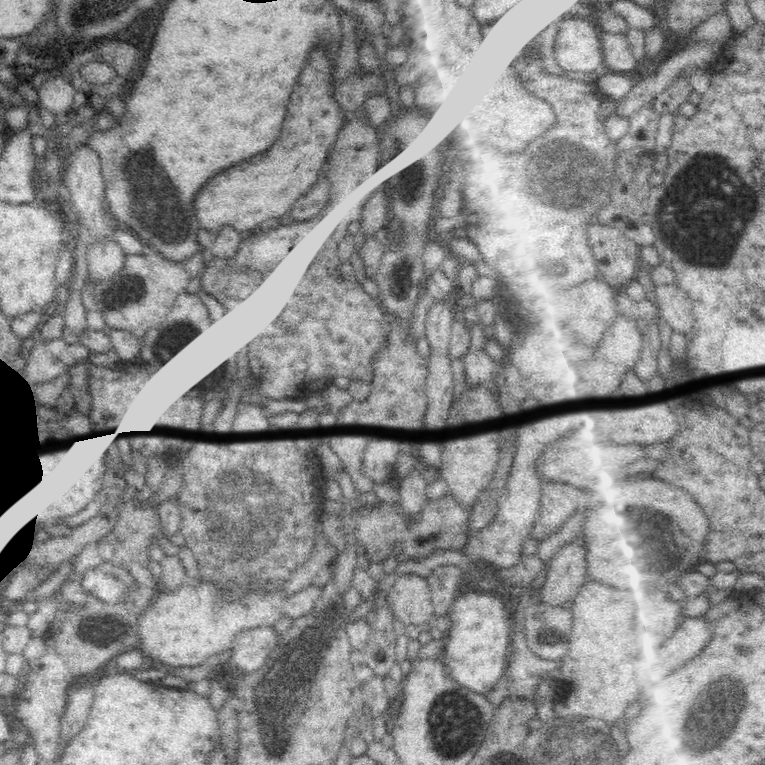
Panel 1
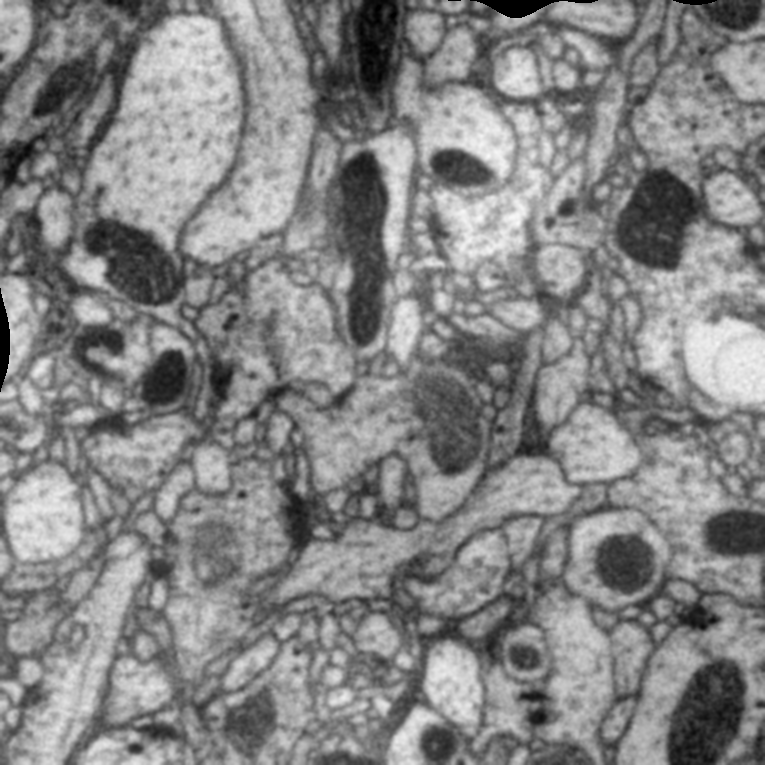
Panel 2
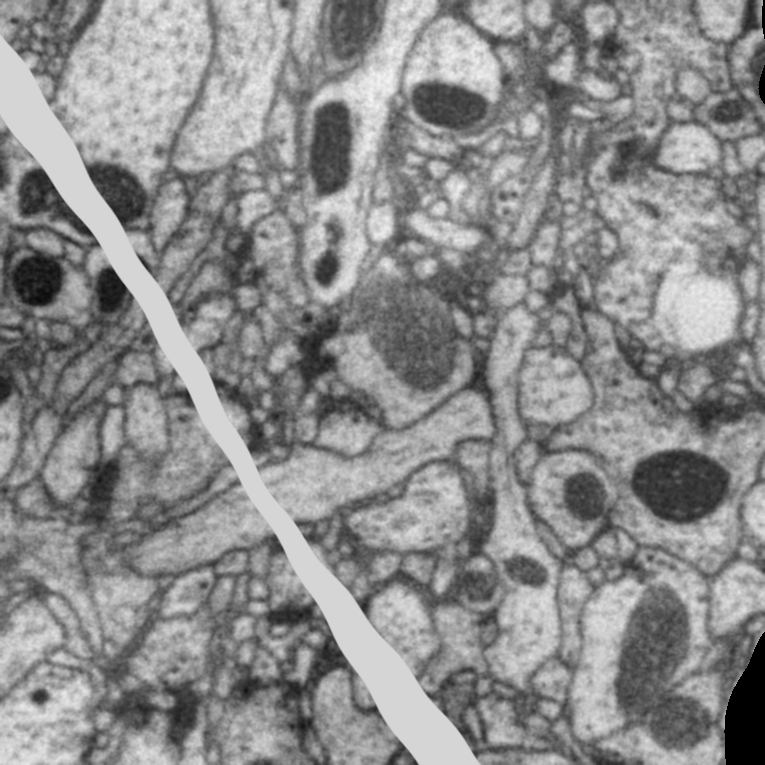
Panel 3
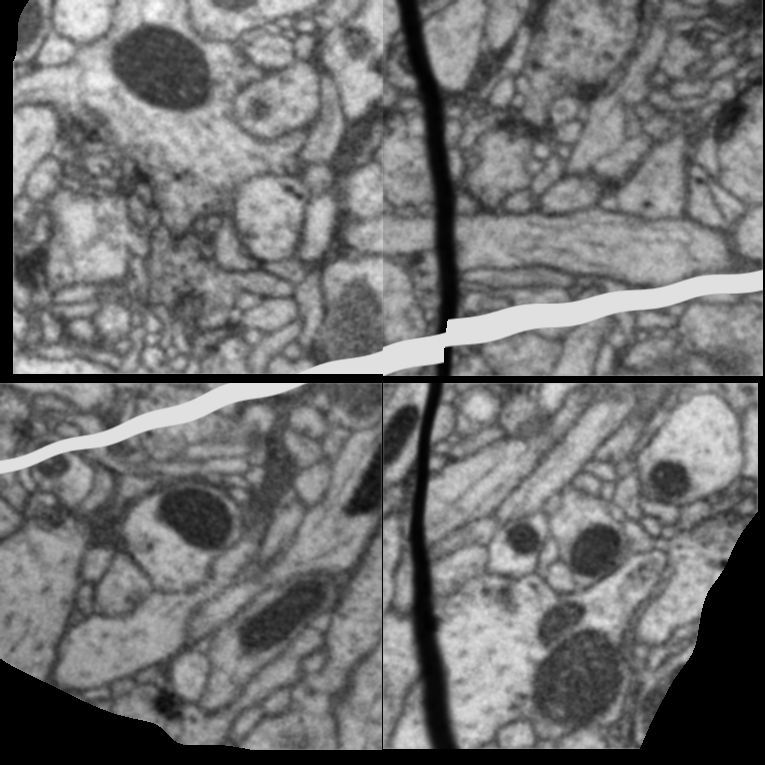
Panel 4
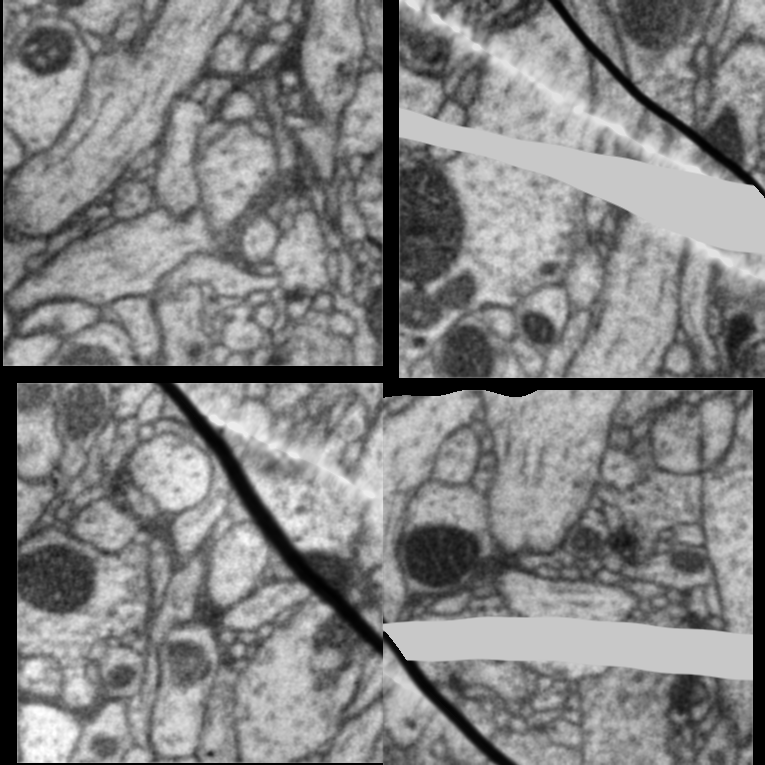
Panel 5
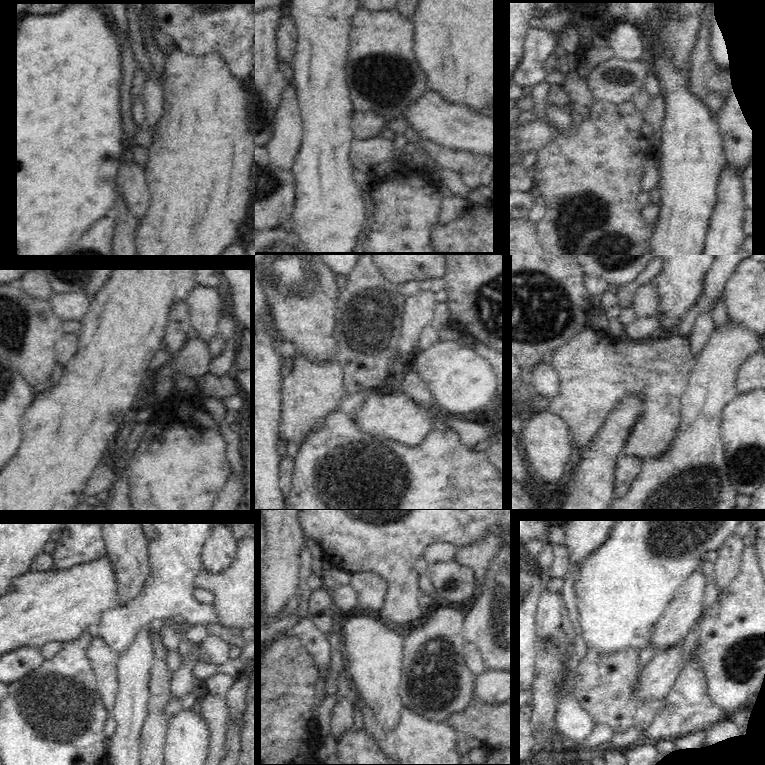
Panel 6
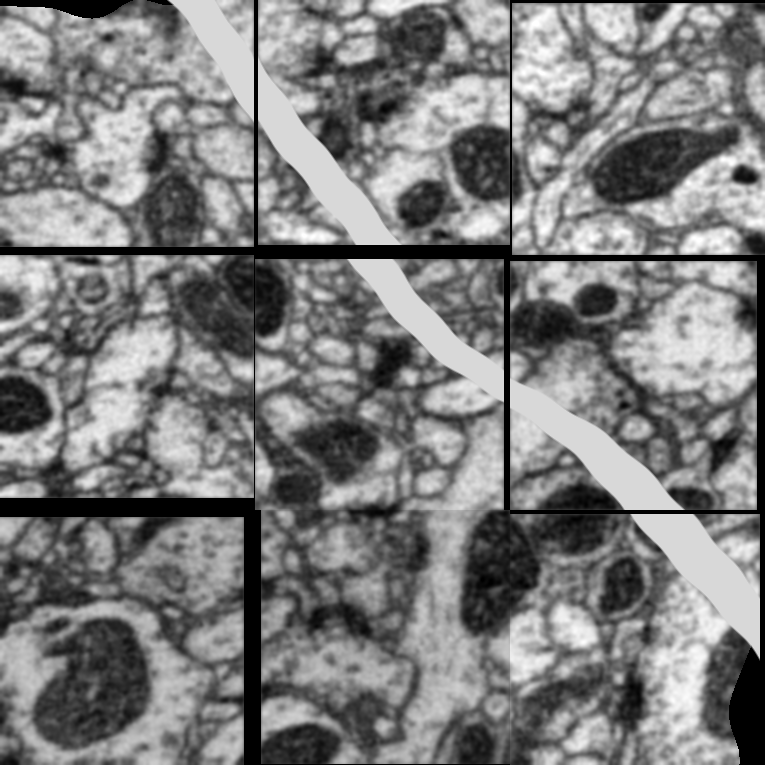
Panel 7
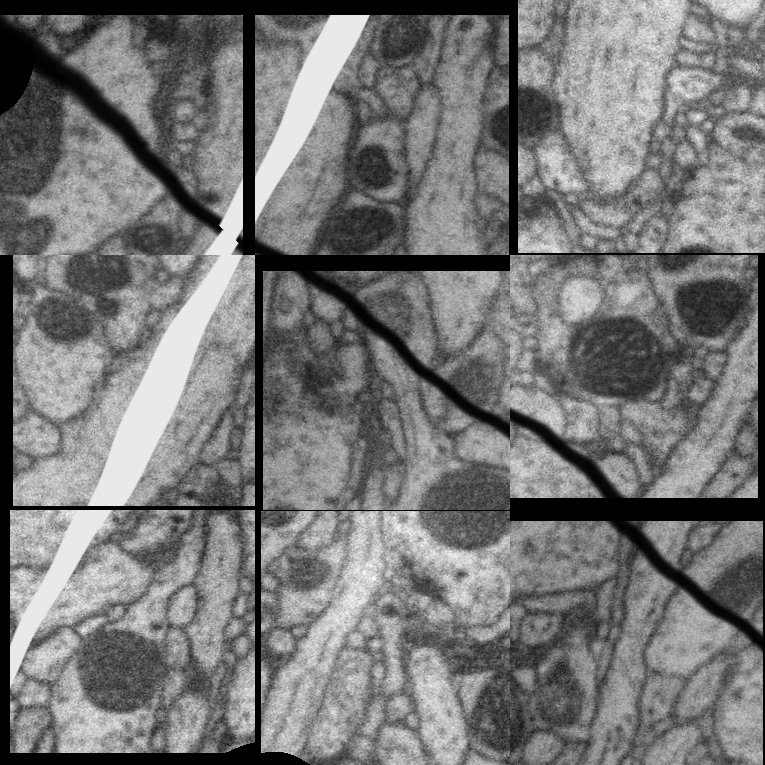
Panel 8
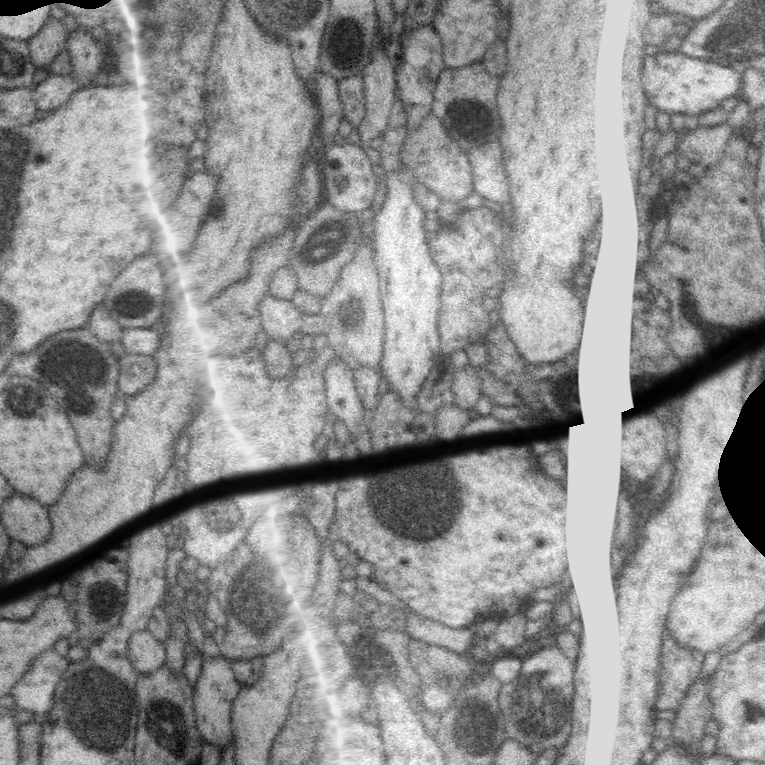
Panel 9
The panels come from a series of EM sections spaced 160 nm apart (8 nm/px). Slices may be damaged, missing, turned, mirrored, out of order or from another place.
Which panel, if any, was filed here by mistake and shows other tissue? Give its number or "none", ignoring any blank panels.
7

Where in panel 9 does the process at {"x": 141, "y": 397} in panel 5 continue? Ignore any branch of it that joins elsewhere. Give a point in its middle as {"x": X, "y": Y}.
{"x": 467, "y": 386}

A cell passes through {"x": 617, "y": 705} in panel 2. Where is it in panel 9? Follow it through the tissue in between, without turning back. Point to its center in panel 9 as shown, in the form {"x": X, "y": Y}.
{"x": 512, "y": 760}

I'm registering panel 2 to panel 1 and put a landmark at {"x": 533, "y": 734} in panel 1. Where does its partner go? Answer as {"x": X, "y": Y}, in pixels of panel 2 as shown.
{"x": 519, "y": 753}

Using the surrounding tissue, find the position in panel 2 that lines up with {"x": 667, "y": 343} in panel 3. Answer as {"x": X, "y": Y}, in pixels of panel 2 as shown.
{"x": 708, "y": 400}

